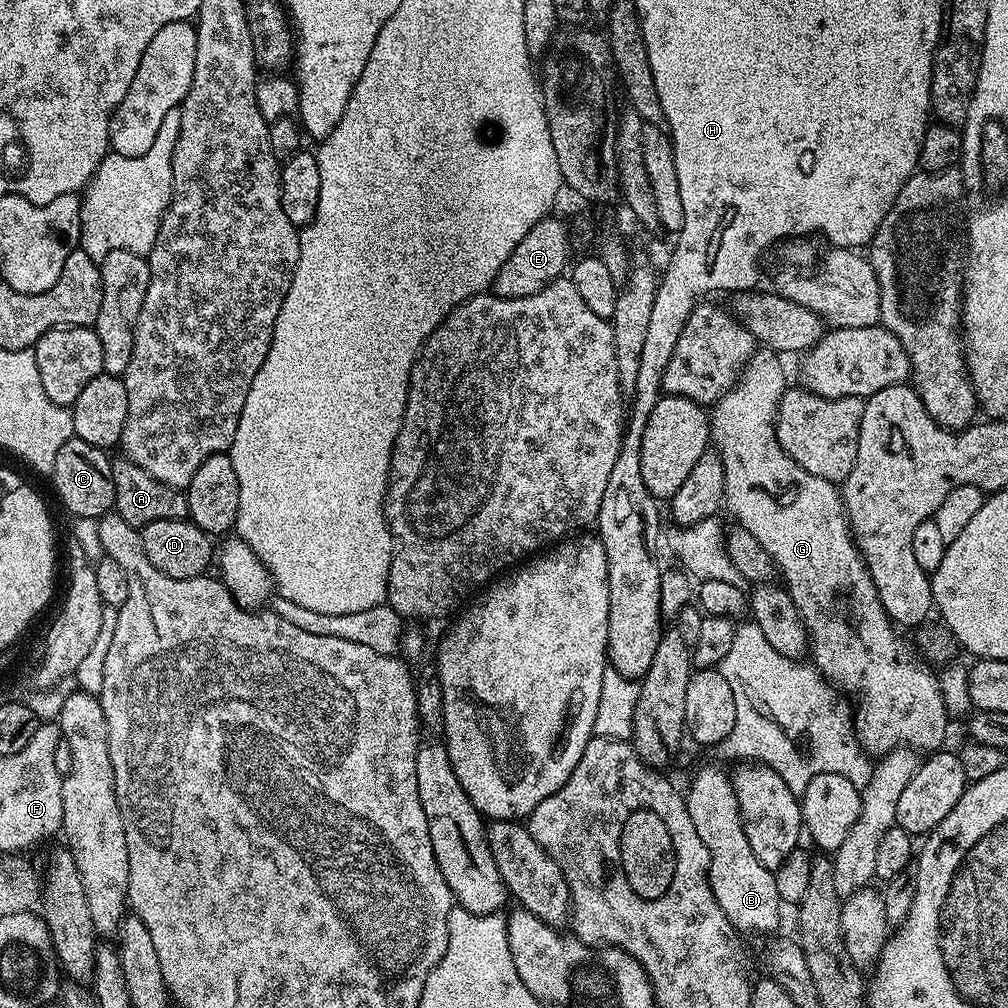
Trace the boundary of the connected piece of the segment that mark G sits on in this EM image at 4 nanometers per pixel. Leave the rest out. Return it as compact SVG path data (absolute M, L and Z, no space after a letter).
M771 350L756 351L752 355L752 361L741 372L736 385L721 400L717 400L715 404L711 405L710 440L714 445L715 451L720 453L722 466L726 474L724 499L726 501L727 511L730 510L736 515L735 523L739 527L750 530L750 534L754 534L754 538L758 538L758 542L762 542L762 550L766 550L766 554L770 554L770 558L773 564L776 565L779 575L781 577L784 575L785 581L783 580L783 583L786 585L788 594L794 602L798 614L802 618L804 629L808 631L808 652L810 653L810 657L812 656L813 661L811 660L811 663L814 665L816 671L832 685L833 689L839 690L849 697L856 696L857 701L855 700L854 704L854 727L856 729L856 740L860 743L861 748L872 758L881 758L895 748L902 747L919 750L924 754L931 754L945 747L944 735L947 734L948 723L950 723L950 717L944 705L942 694L940 693L940 681L937 673L925 663L921 653L913 645L912 649L902 637L896 636L896 632L898 633L897 625L893 624L892 617L888 616L884 609L884 604L880 601L878 590L874 586L874 578L870 576L868 563L865 562L864 555L860 553L860 548L856 545L853 537L848 514L844 511L841 489L831 480L818 478L814 474L802 470L802 466L798 466L798 462L794 462L794 458L787 456L782 450L780 443L777 442L776 411L780 405L782 394L786 390L786 383L784 384L784 364L780 360L783 359Z

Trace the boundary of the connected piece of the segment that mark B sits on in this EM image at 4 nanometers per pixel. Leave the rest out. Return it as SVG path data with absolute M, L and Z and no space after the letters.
M704 768L692 780L692 789L686 792L690 818L698 838L706 842L710 854L708 881L714 890L722 914L731 922L737 933L772 932L780 924L782 903L775 885L773 869L762 866L746 842L744 820L740 816L740 807L732 777L720 768Z

